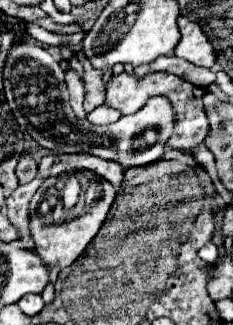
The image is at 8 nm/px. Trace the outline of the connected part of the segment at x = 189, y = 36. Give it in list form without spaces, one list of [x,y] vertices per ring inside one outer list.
[[[178,18],[178,28],[180,28],[180,42],[174,48],[174,54],[178,58],[184,58],[196,66],[206,66],[212,68],[214,54],[212,54],[212,44],[208,38],[202,34],[200,26],[196,22],[190,22],[188,18]]]

